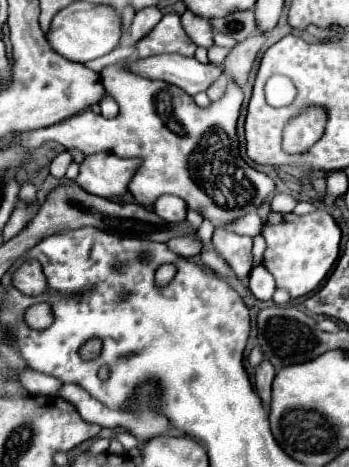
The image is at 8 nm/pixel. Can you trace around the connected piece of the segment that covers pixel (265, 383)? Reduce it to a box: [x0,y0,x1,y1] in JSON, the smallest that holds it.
[254,361,276,409]

